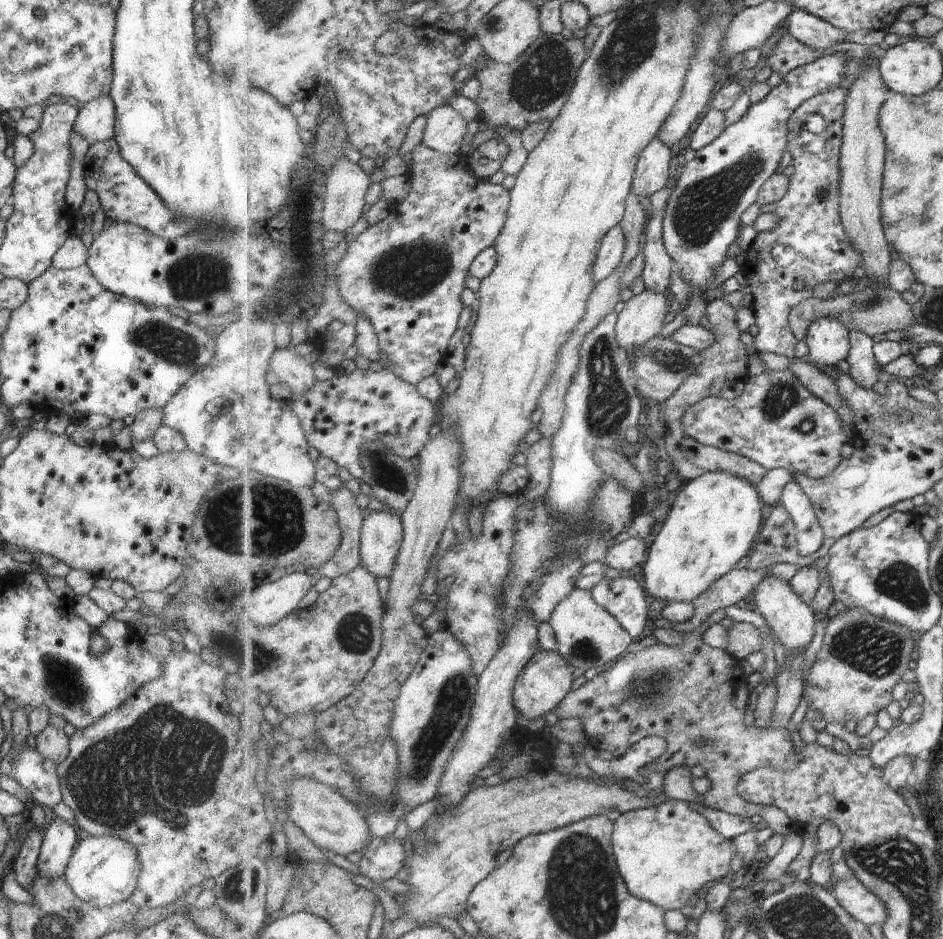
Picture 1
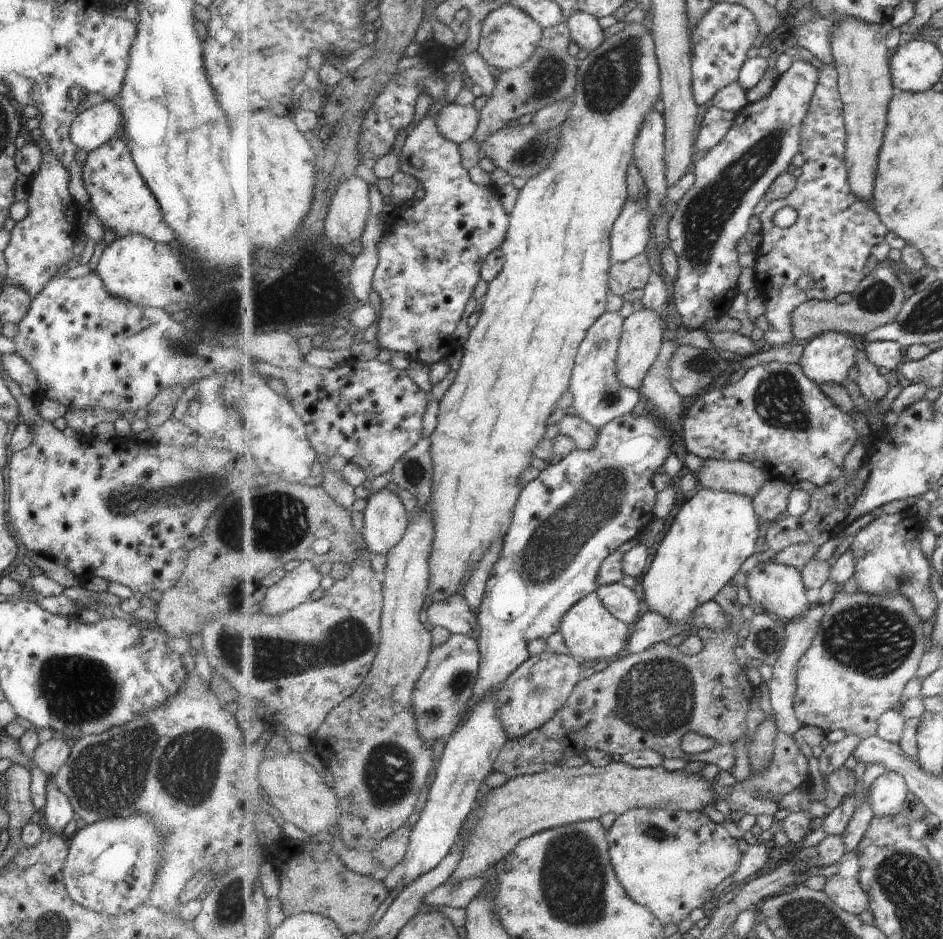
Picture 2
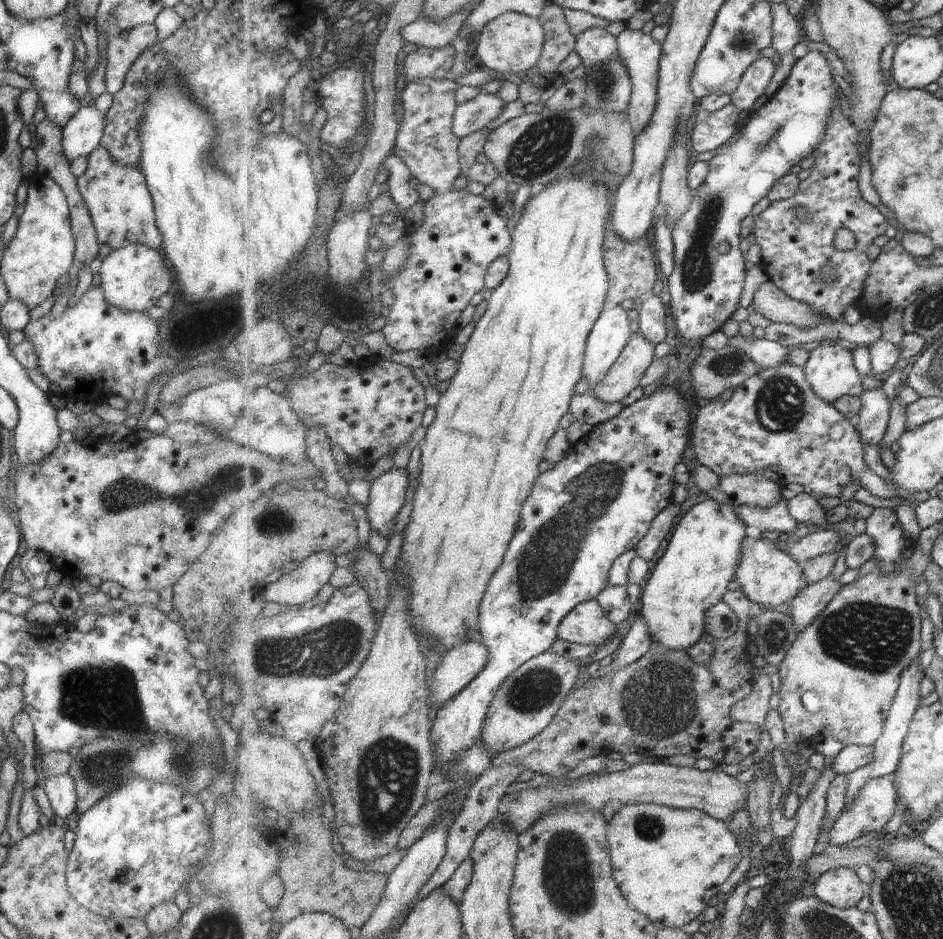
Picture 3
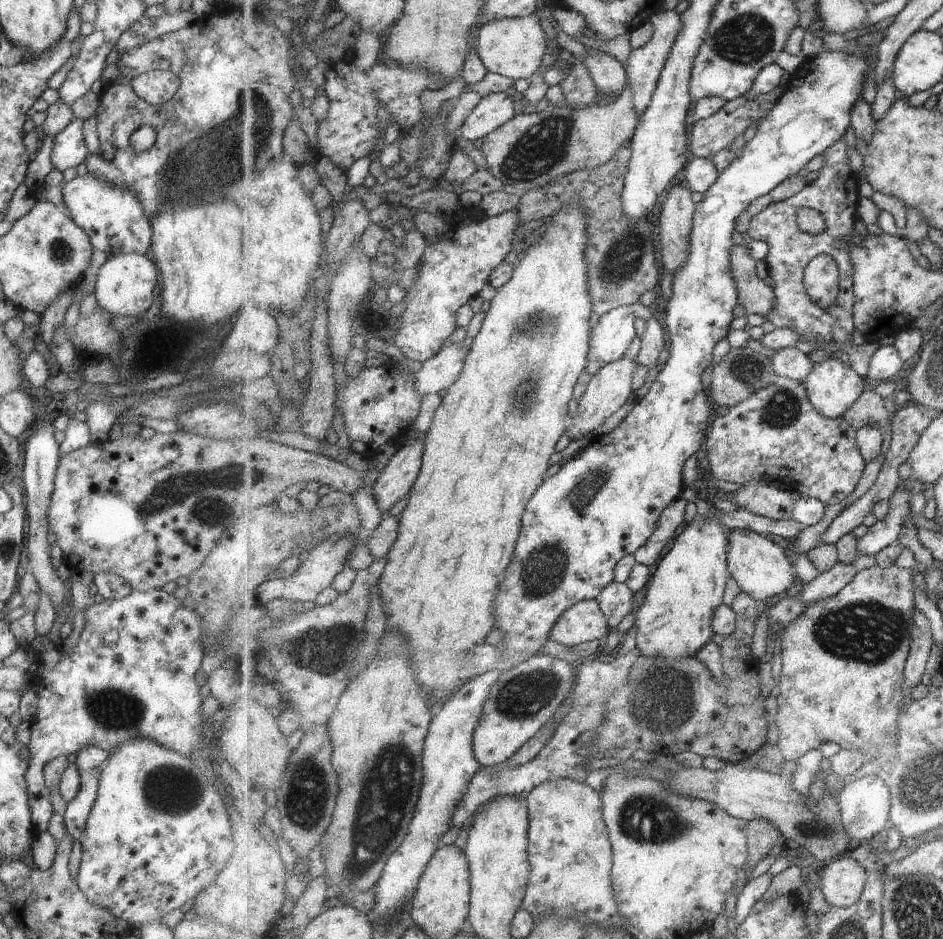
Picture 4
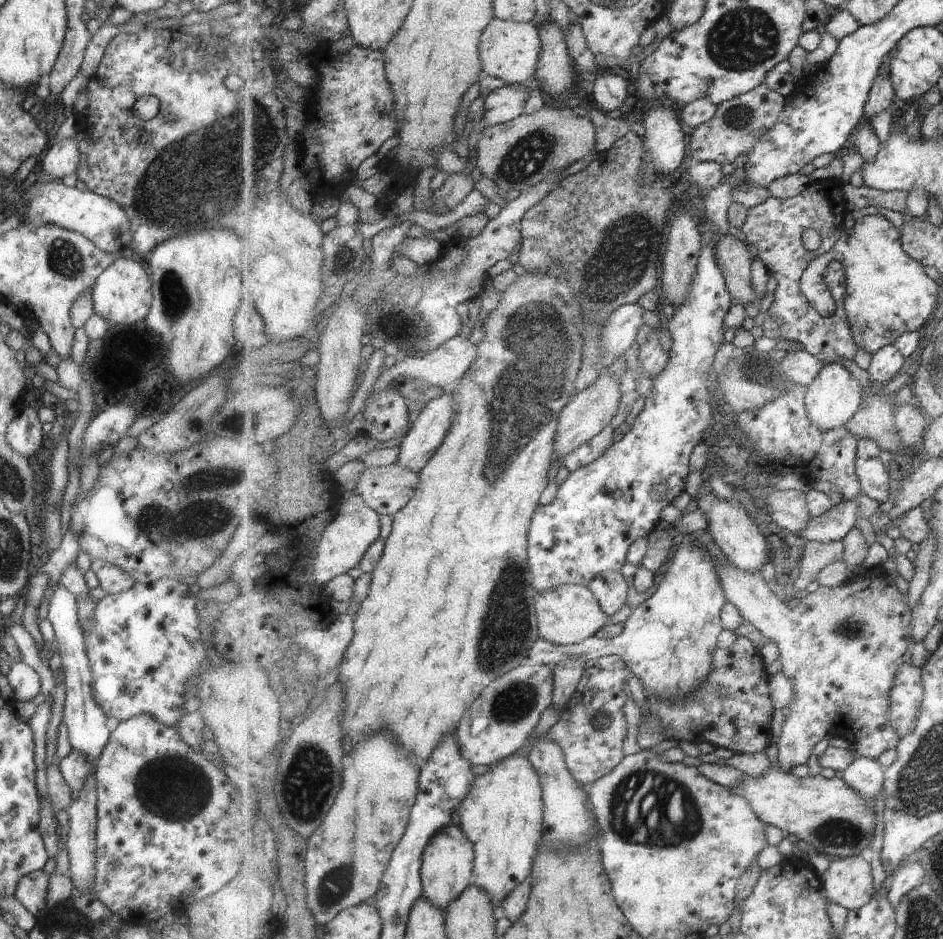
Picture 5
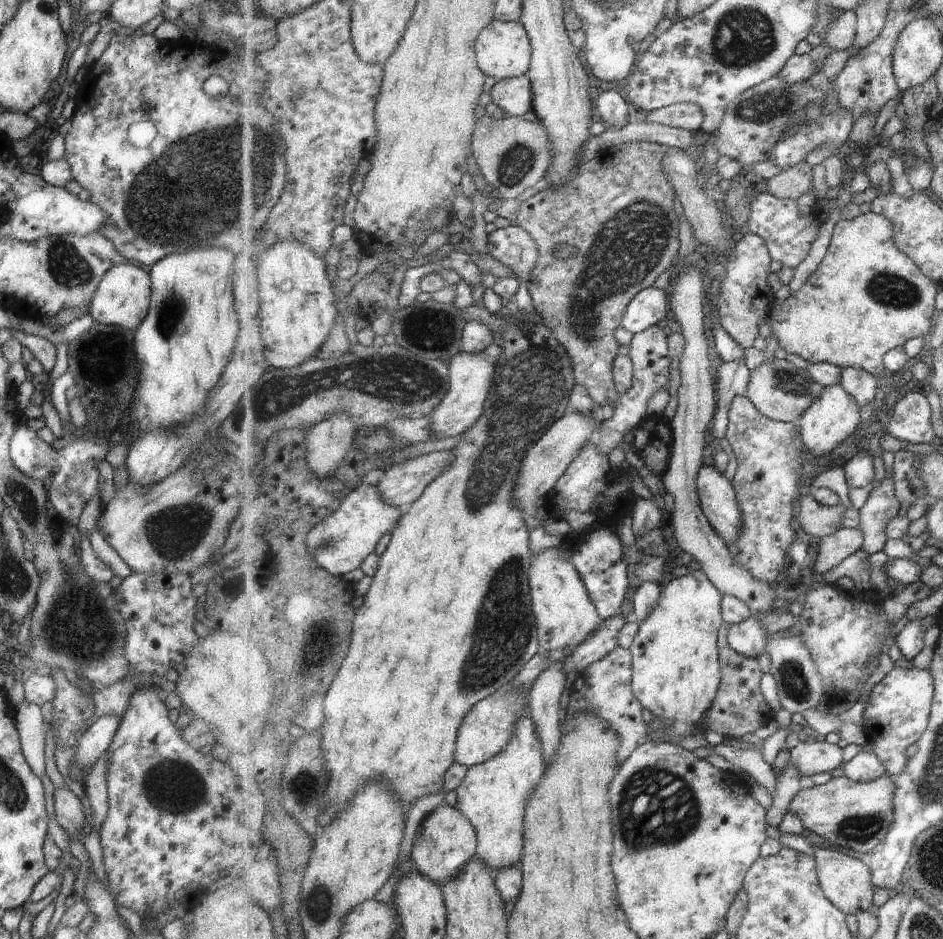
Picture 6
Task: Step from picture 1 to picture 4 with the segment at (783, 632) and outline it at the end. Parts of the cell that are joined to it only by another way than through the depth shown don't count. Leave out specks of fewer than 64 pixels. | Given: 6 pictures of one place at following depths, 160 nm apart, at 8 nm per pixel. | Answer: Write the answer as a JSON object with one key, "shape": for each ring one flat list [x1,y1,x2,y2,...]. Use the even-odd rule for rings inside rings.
{"shape":[[729,530,728,567,732,578,742,591,749,593,755,600,767,600,787,592,798,581,795,573,792,551,773,542,770,537,761,536,755,531]]}

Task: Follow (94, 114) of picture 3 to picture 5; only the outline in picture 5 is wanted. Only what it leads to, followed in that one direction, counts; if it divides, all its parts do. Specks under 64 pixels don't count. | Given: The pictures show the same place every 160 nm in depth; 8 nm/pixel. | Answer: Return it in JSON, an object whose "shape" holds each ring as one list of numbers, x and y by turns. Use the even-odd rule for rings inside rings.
{"shape":[[74,136,55,142,45,156,38,157,38,164,41,171,47,176,52,176,59,180,77,169,79,164,79,150,77,149,77,139]]}

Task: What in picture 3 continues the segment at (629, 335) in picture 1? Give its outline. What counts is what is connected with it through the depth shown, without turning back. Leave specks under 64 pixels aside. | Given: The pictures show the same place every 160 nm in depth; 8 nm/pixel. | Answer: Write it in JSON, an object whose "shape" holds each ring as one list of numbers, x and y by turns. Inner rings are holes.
{"shape":[[641,332,633,334,620,359,608,375,592,390,602,405,613,407,641,386,641,378,651,367,655,357,655,345]]}

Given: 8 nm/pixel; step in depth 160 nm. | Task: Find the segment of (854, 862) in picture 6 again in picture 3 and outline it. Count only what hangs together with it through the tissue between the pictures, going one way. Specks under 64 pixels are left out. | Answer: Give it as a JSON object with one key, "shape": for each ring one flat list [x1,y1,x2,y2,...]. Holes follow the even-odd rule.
{"shape":[[847,867,831,869,814,883,815,896,840,909,857,906,867,892,854,869]]}

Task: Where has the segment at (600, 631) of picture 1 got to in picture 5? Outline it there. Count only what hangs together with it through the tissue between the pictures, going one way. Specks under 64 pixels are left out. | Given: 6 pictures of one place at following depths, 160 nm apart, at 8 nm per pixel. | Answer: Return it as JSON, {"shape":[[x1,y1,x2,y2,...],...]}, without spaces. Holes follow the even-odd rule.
{"shape":[[573,583,557,587,556,591,543,591,536,599,536,611,540,638,554,645,574,645,594,637,608,624,608,614,601,608,593,591,586,586]]}

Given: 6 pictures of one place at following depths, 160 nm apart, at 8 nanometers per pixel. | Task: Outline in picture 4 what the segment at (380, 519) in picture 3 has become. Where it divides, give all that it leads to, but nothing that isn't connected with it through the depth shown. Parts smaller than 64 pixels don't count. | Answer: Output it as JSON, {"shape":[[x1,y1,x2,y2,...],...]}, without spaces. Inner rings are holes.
{"shape":[[409,439,381,471,372,486,378,508,385,515,401,498,406,498,417,482,424,459,424,440]]}

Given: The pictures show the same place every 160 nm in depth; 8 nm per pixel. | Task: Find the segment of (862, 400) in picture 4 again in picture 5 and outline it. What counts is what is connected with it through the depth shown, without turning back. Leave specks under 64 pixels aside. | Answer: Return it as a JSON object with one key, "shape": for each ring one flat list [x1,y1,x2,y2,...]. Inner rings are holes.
{"shape":[[879,393,865,397,860,411,845,425,857,438,871,437,883,450,897,453,902,446,898,437,895,407,891,398]]}

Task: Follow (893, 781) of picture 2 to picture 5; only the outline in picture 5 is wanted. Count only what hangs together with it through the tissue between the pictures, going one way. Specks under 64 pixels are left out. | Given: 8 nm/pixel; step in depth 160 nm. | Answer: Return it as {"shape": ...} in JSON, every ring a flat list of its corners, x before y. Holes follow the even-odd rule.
{"shape":[[858,756,840,775,854,791,859,792,870,805,874,805,886,779,884,769,877,759]]}

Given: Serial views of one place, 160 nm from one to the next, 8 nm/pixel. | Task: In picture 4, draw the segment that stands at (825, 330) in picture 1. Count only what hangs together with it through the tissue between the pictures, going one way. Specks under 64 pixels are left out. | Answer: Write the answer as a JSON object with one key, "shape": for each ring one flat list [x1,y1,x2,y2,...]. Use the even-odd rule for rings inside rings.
{"shape":[[835,358,815,362,804,385,819,412,832,419,842,417,867,390,865,378]]}

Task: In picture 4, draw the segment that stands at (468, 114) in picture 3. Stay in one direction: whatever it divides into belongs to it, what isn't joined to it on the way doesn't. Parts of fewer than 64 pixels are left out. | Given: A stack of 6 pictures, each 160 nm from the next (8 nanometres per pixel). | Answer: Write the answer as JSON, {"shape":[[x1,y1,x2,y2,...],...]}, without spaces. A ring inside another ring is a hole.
{"shape":[[489,93,482,97,477,108,465,120,461,127,461,136,465,139,482,140,493,131,507,124,513,117,513,101,507,93]]}

